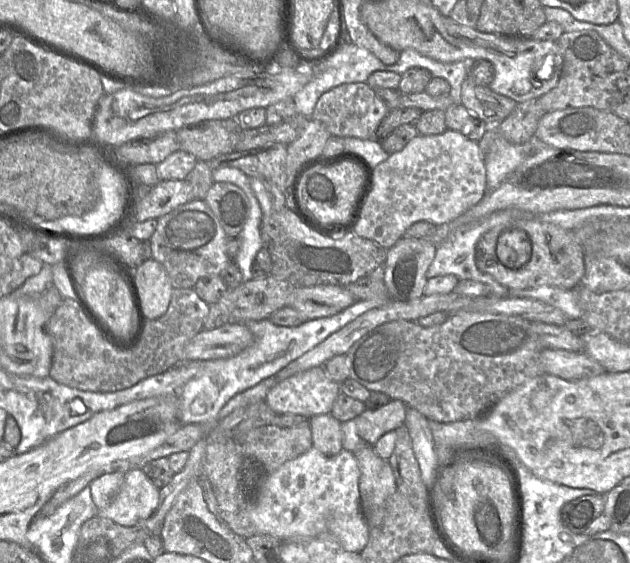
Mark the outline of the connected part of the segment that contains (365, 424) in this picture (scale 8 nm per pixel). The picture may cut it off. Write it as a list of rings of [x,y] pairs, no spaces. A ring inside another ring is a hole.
[[[391,400],[376,410],[366,409],[354,419],[359,436],[373,446],[386,433],[404,426],[407,409],[400,400]]]

